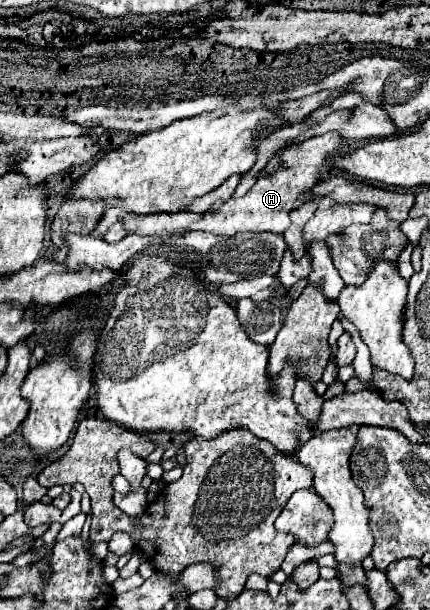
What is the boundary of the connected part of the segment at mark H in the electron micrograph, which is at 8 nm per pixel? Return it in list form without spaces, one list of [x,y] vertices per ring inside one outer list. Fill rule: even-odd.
[[[324,133],[320,137],[306,139],[300,145],[278,149],[276,157],[280,159],[280,167],[274,173],[258,177],[256,185],[244,197],[230,199],[228,203],[222,203],[218,209],[212,207],[206,209],[202,219],[190,225],[190,231],[206,231],[212,235],[236,235],[242,231],[284,233],[286,227],[290,227],[288,213],[304,203],[302,195],[318,183],[320,169],[324,167],[326,161],[330,161],[330,155],[338,149],[338,145],[340,145],[340,135]]]

